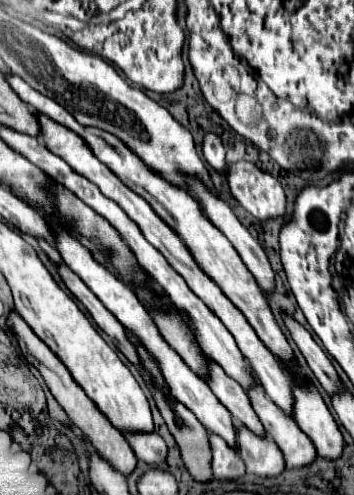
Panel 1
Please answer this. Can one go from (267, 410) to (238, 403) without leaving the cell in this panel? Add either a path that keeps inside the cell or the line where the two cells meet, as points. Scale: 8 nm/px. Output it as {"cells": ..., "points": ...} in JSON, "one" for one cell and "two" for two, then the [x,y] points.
{"cells":"two","points":[[246,390],[249,401],[252,402],[253,411],[256,411],[257,417],[260,419],[261,425],[263,425],[266,434]]}

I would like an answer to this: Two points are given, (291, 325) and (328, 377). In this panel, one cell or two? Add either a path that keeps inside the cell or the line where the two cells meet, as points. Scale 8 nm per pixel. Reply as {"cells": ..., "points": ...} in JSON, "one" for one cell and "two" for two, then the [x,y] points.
{"cells":"one","points":[[323,378]]}

